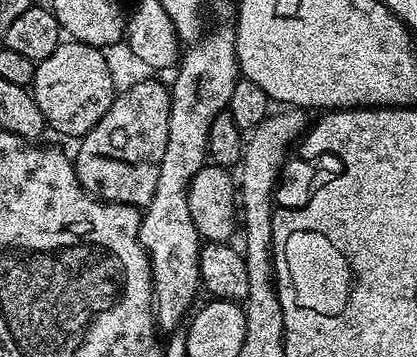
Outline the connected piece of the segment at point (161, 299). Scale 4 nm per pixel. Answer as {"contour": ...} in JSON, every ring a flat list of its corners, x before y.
{"contour":[[235,24,216,25,211,29,212,26,191,46,190,53,183,54,178,65,180,74,170,81,172,102,166,155,162,155,162,171,158,175,154,199,150,199,140,218,140,242,148,253,148,262,152,264,156,328,164,335,173,334,185,324,190,310,197,304,196,292,199,294,202,289,202,240,190,215,187,197,194,175,198,175,198,171,209,160,210,123,214,123,214,119,218,119,218,115,233,104,236,82,242,77,236,54]]}

